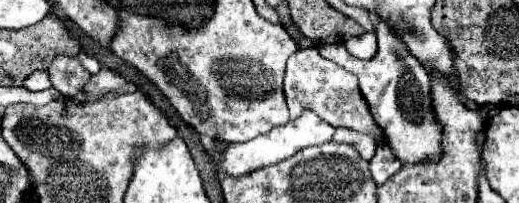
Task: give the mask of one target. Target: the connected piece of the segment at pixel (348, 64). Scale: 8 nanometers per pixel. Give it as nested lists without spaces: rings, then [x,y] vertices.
[[[379,22],[375,28],[379,50],[373,60],[363,62],[353,58],[343,44],[323,44],[319,46],[319,54],[335,64],[343,66],[349,72],[355,72],[359,78],[359,88],[369,102],[371,114],[377,124],[383,128],[387,146],[393,150],[395,158],[403,164],[425,164],[437,162],[441,158],[441,124],[433,114],[433,100],[431,100],[431,78],[423,66],[409,54],[403,42],[389,30],[385,22]]]

